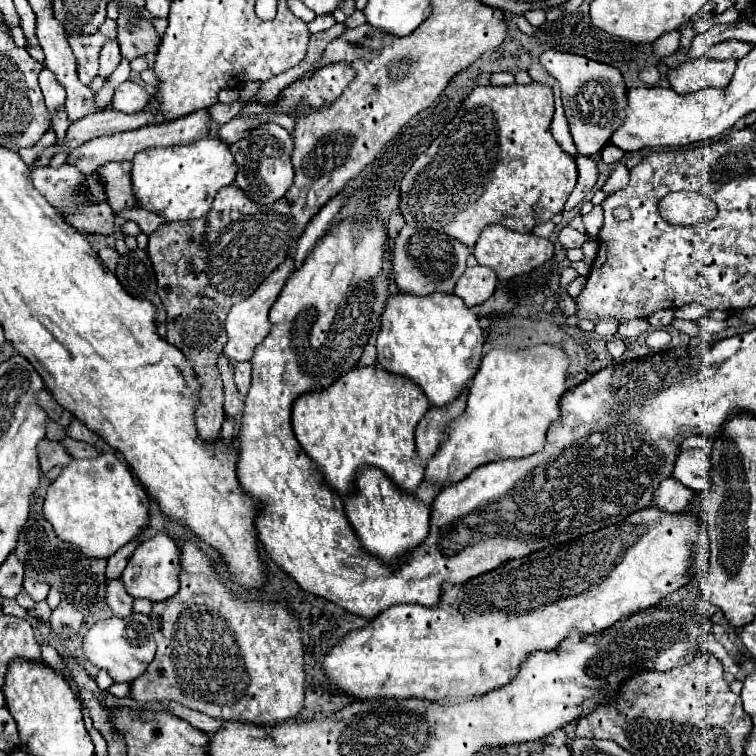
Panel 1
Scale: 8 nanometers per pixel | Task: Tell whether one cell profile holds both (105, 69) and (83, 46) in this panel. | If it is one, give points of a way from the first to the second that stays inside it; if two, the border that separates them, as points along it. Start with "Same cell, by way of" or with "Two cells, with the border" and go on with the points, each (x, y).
Two cells, with the border (99, 76), (100, 51), (102, 50), (103, 44), (110, 37), (114, 36)

